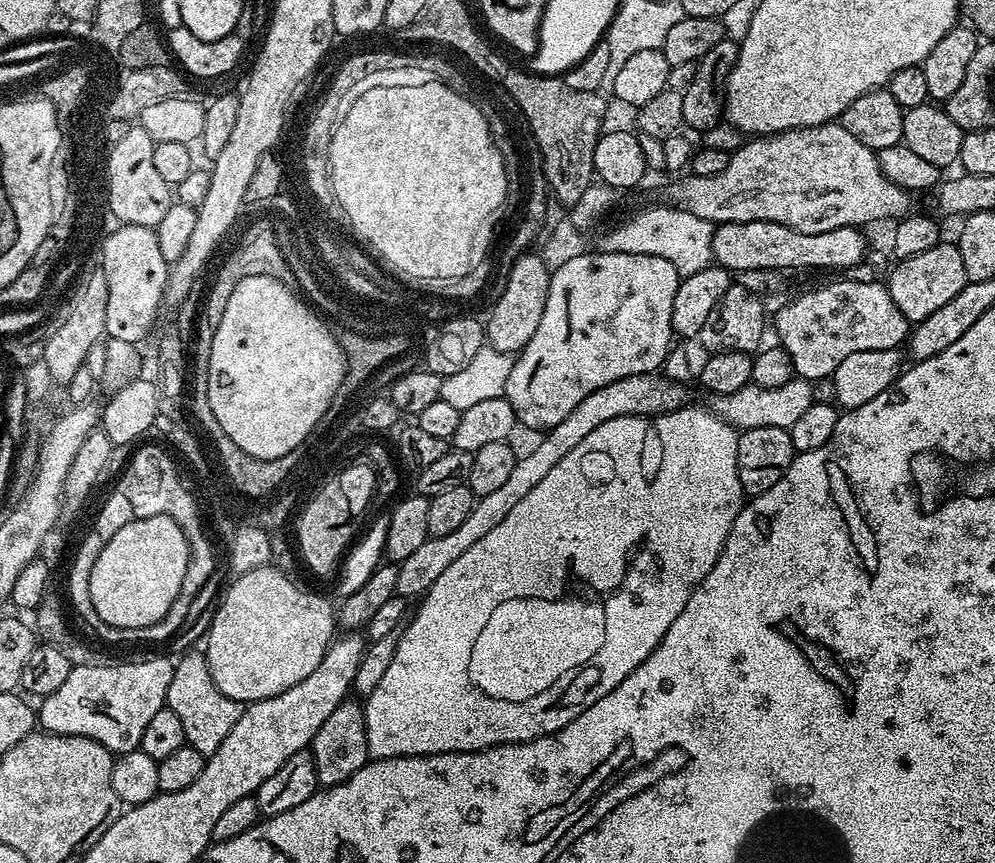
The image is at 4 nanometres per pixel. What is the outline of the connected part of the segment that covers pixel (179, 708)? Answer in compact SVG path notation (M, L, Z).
M203 651L188 652L179 661L175 661L172 677L170 678L170 690L168 691L168 703L166 705L182 722L182 734L186 743L191 748L198 750L205 758L212 756L218 746L222 746L226 734L234 730L234 722L242 718L245 705L234 698L226 698L222 690L214 682L210 674L208 657Z

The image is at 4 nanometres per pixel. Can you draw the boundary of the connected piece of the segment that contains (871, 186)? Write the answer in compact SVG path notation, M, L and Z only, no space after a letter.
M833 122L831 124L819 124L813 128L777 132L770 136L757 136L747 142L749 144L742 145L736 153L733 151L729 155L726 170L722 170L722 174L714 174L713 176L681 175L677 179L681 180L672 188L671 203L675 207L686 209L690 214L698 214L698 218L706 218L712 221L713 225L729 224L730 222L778 222L782 226L790 226L790 230L798 230L802 234L822 234L826 230L865 226L864 224L872 224L875 220L895 222L903 220L913 211L913 197L907 190L899 188L894 182L890 182L890 178L884 176L884 172L880 168L879 155L873 149L862 146L862 142L858 142L858 138L854 138L854 134L850 134L850 130L846 130L843 123Z

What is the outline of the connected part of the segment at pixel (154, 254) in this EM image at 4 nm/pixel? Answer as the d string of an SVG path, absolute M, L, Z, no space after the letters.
M133 224L113 227L103 237L102 263L106 274L105 286L110 292L110 298L106 298L105 333L111 339L139 345L164 304L170 267L166 258L162 258L155 231Z

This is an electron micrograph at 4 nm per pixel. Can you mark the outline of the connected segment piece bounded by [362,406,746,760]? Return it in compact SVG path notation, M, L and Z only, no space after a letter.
M685 406L673 412L664 412L660 416L623 416L622 418L610 418L610 422L602 422L602 426L598 426L598 430L590 430L590 434L586 434L586 438L582 438L582 442L578 442L578 446L574 446L574 450L570 450L570 454L566 454L566 458L562 458L562 462L558 462L558 466L554 466L554 470L550 470L550 474L546 474L546 478L542 478L542 482L538 482L538 486L534 486L534 490L530 490L530 494L526 494L526 498L522 498L522 502L518 502L518 506L514 506L514 510L510 510L510 514L506 514L506 518L502 518L502 522L498 522L498 526L494 526L494 530L490 530L490 534L478 538L478 542L474 542L474 546L470 546L470 550L466 550L466 554L454 558L454 562L450 562L450 566L446 566L446 570L442 570L438 582L434 582L434 586L430 586L430 590L424 593L422 599L417 603L421 603L417 608L415 605L410 619L403 625L402 631L399 633L399 636L401 635L400 641L397 642L396 649L393 650L392 657L389 658L388 665L385 666L384 673L380 676L380 681L373 686L368 701L363 701L366 742L371 759L433 756L443 752L481 752L499 744L521 744L539 736L549 736L562 730L562 726L574 722L574 718L578 718L578 714L582 714L590 706L594 706L594 702L598 702L598 698L606 698L606 694L610 694L610 690L614 690L614 686L618 686L634 669L642 666L642 662L646 662L646 658L650 658L650 654L659 646L662 638L666 638L666 630L670 630L670 626L674 626L674 618L678 618L682 614L690 594L694 594L694 590L702 582L702 578L706 578L706 574L710 574L714 562L718 562L718 554L722 554L722 546L730 534L730 526L734 526L734 518L738 518L738 514L746 503L746 493L738 478L737 429L726 423L715 412L707 407L704 408Z

